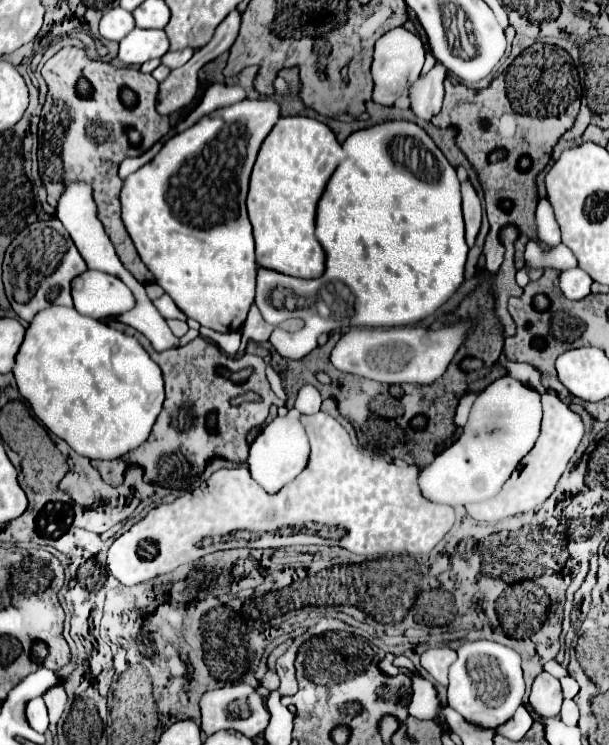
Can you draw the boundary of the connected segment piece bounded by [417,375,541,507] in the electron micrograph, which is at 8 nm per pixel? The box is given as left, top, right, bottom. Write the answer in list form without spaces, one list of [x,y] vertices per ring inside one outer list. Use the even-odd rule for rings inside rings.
[[[509,375],[493,381],[473,403],[469,421],[457,443],[437,455],[435,461],[419,473],[417,483],[421,493],[429,501],[451,507],[485,501],[497,495],[507,481],[507,475],[515,471],[517,463],[537,441],[541,427],[539,397],[541,395],[535,389],[515,381]]]

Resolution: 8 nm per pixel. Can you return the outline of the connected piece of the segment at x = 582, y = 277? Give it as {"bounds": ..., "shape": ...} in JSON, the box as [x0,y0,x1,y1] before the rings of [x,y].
{"bounds":[559,267,593,301],"shape":[[[579,267],[561,271],[561,275],[559,275],[559,289],[571,301],[579,301],[579,299],[587,297],[591,293],[591,283],[593,283],[593,279]]]}

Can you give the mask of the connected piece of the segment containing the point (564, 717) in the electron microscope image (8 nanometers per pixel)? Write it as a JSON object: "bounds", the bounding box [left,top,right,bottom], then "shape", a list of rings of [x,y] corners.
{"bounds":[561,701,577,725],"shape":[[[565,701],[563,709],[561,709],[561,721],[567,723],[567,725],[577,723],[577,707],[573,705],[573,701]]]}

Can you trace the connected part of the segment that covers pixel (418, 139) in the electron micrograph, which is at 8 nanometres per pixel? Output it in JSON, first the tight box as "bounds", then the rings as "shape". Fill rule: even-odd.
{"bounds":[255,121,467,359],"shape":[[[385,121],[359,129],[343,141],[345,159],[335,169],[335,175],[327,181],[327,187],[317,203],[315,217],[315,235],[321,241],[321,247],[327,255],[325,273],[319,279],[283,279],[281,273],[258,268],[257,297],[255,305],[259,307],[263,319],[275,329],[269,337],[273,349],[287,359],[303,359],[317,347],[317,339],[323,333],[331,333],[341,327],[341,321],[333,317],[321,317],[315,307],[309,309],[277,309],[271,305],[269,295],[275,287],[283,287],[305,297],[317,297],[319,289],[325,283],[341,281],[355,295],[355,315],[349,319],[353,327],[399,327],[413,325],[431,313],[435,313],[463,283],[463,267],[467,261],[467,243],[463,227],[462,199],[459,191],[459,179],[455,169],[437,151],[431,137],[411,121]],[[299,317],[305,321],[305,327],[297,333],[287,333],[279,327],[285,319]]]}

